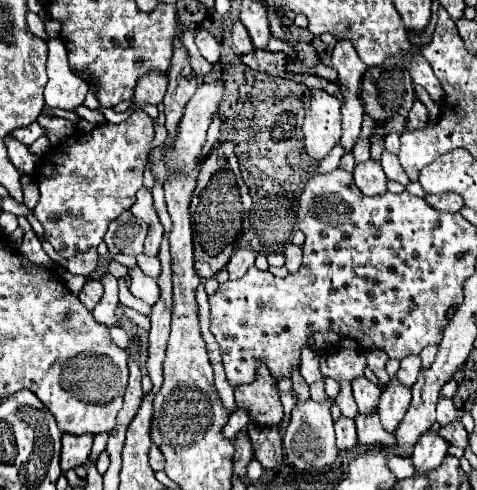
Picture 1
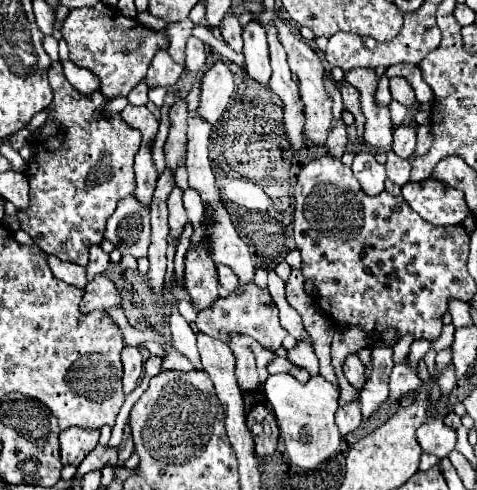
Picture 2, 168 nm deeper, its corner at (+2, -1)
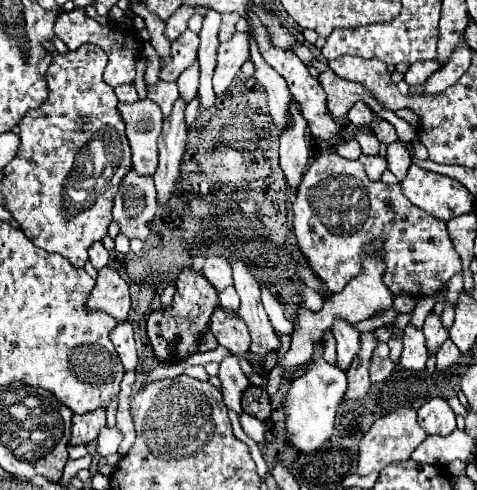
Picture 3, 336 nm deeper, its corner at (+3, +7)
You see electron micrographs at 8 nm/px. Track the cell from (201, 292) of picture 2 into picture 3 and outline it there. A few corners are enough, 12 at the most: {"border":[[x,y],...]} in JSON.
{"border":[[184,268],[168,308],[146,318],[160,364],[186,360],[218,306],[201,272]]}

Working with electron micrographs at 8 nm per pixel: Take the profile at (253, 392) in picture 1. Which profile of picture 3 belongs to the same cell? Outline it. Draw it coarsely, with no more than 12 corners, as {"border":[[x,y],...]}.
{"border":[[216,306],[210,330],[234,356],[248,352],[250,334],[238,314]]}

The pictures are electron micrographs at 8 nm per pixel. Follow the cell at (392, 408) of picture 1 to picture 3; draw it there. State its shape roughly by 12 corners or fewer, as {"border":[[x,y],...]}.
{"border":[[414,324],[404,328],[400,366],[424,370],[426,338]]}

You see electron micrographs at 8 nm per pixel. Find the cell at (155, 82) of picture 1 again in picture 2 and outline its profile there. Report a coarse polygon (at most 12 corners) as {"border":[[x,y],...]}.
{"border":[[161,50],[151,60],[149,88],[171,88],[183,68]]}

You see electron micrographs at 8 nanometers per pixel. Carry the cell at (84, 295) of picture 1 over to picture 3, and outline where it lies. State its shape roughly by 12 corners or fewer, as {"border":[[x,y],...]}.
{"border":[[110,266],[98,272],[90,310],[126,320],[126,280]]}

